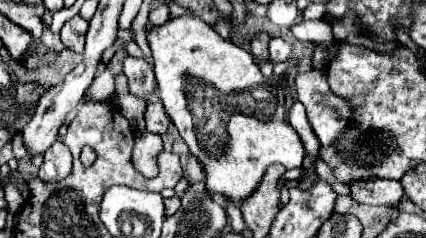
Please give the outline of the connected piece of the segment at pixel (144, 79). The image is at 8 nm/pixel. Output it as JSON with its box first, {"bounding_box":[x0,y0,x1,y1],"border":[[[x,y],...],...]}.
{"bounding_box":[124,57,156,99],"border":[[[126,57],[124,73],[130,79],[130,91],[140,99],[146,99],[156,91],[156,77],[152,63],[136,57]]]}

